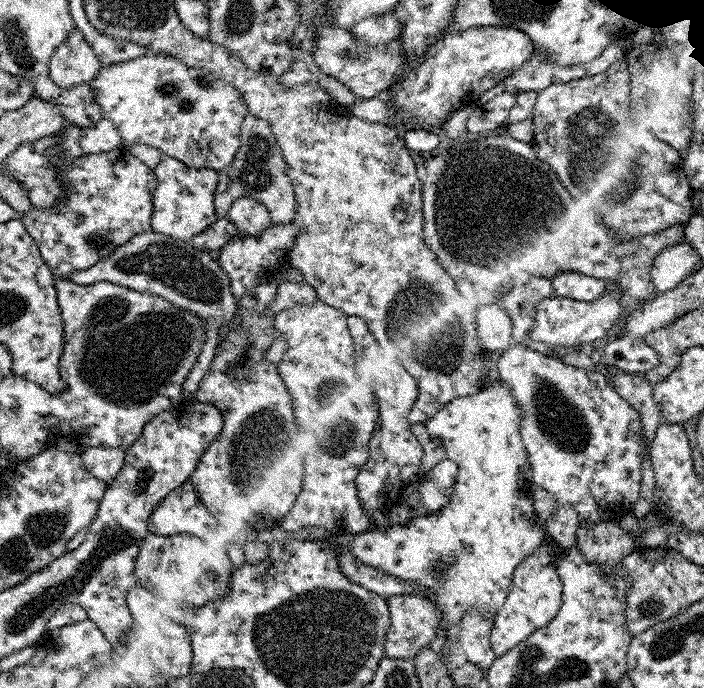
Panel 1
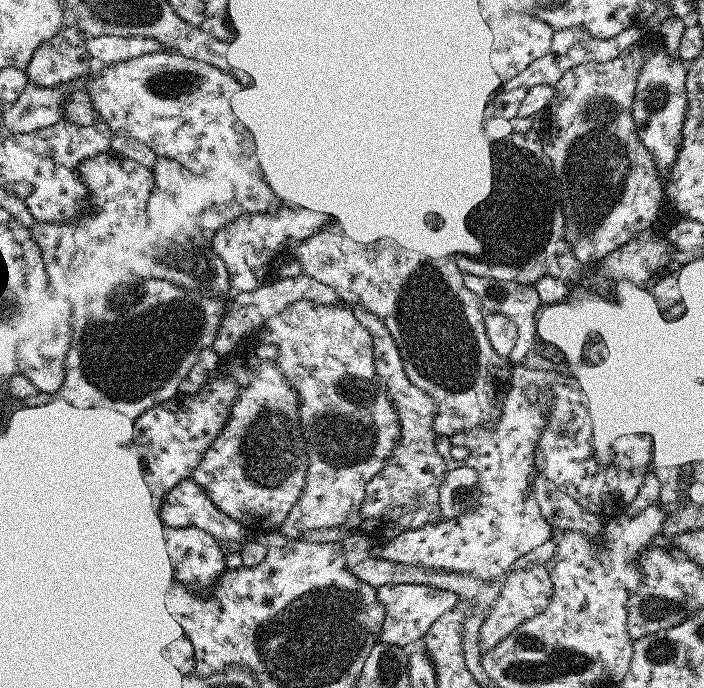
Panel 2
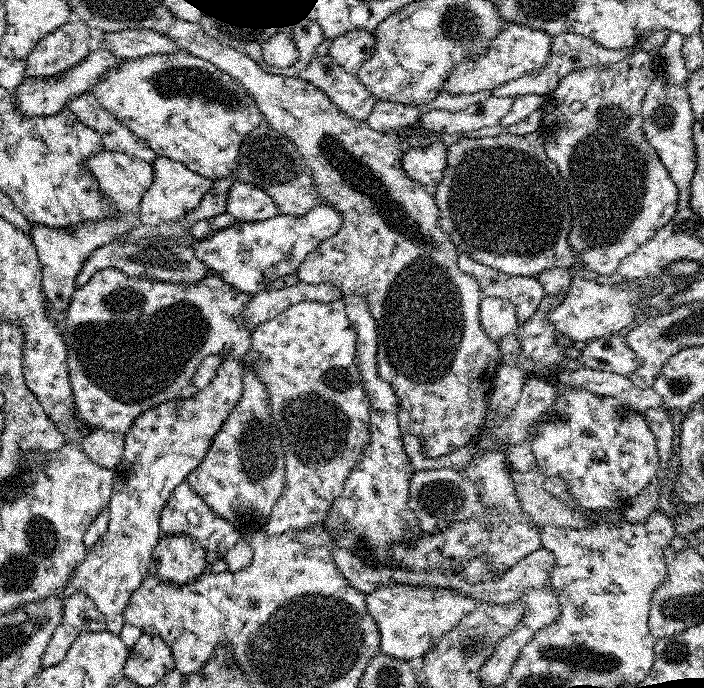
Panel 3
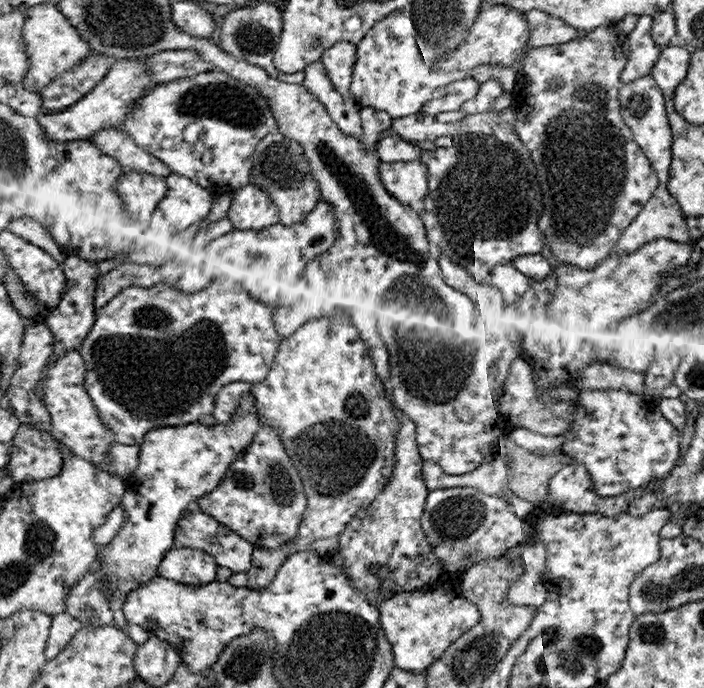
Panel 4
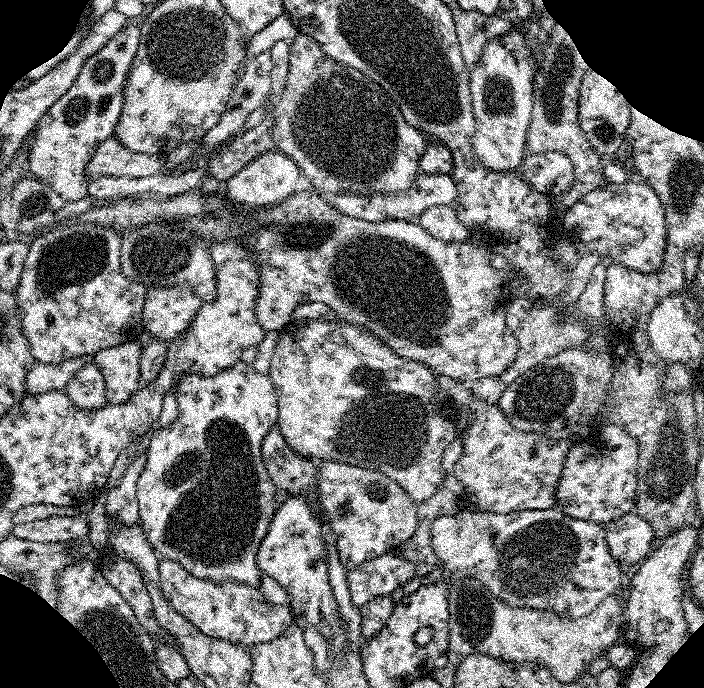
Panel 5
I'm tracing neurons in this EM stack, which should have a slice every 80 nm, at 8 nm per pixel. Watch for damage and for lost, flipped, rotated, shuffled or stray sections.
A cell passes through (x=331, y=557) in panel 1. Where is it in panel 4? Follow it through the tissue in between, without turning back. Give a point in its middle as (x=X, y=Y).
(x=330, y=657)

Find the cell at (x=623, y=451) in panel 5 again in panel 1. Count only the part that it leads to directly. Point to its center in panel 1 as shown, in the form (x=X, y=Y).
(x=416, y=620)

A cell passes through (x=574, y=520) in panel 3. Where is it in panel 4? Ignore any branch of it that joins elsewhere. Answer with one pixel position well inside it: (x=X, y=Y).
(x=528, y=476)

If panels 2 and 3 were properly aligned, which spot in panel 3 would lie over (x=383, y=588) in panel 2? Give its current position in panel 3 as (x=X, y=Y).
(x=376, y=601)

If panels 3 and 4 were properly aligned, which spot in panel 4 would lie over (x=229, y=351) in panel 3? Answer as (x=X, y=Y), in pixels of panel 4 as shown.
(x=247, y=376)

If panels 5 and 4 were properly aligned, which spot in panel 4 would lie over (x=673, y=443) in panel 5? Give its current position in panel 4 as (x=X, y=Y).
(x=498, y=635)

